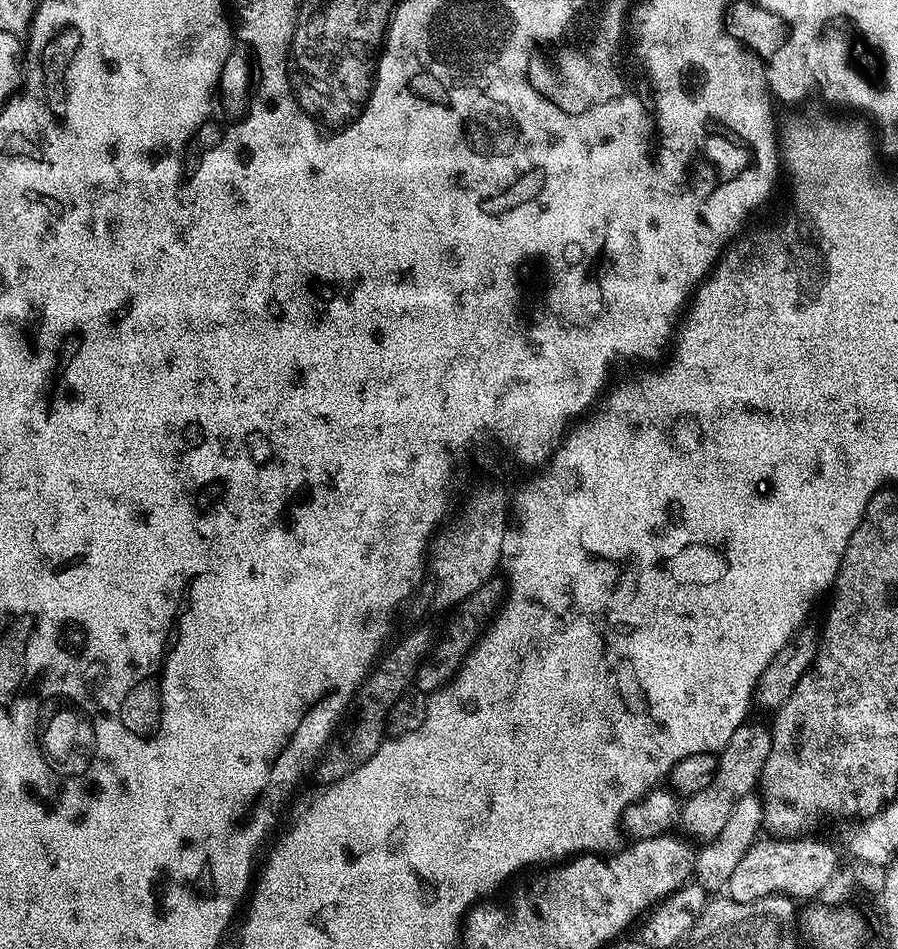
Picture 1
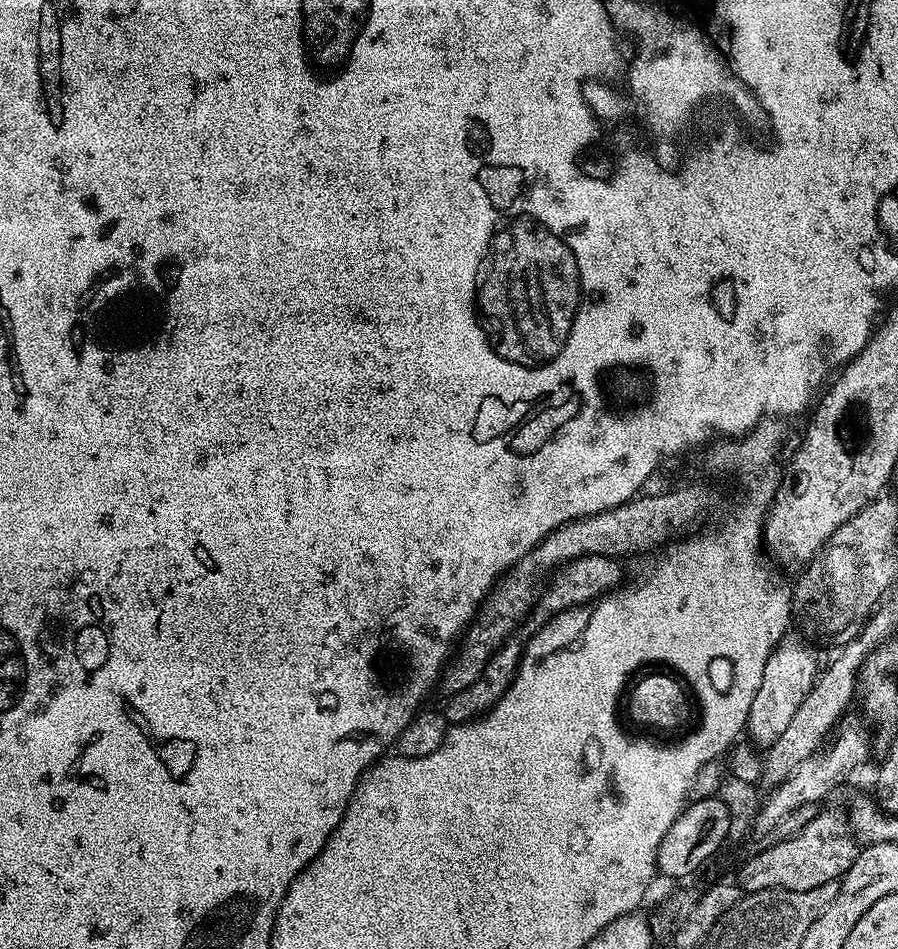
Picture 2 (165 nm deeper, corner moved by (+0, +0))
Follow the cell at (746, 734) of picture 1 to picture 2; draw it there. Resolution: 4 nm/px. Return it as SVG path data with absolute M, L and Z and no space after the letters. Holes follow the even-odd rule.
M785 638L772 649L764 667L762 682L758 682L754 702L750 702L748 711L746 736L749 736L747 739L753 745L767 750L774 742L778 742L778 737L794 719L798 706L806 702L806 694L810 694L810 690L816 685L816 677L821 668L822 664L816 661L815 650L804 640Z

